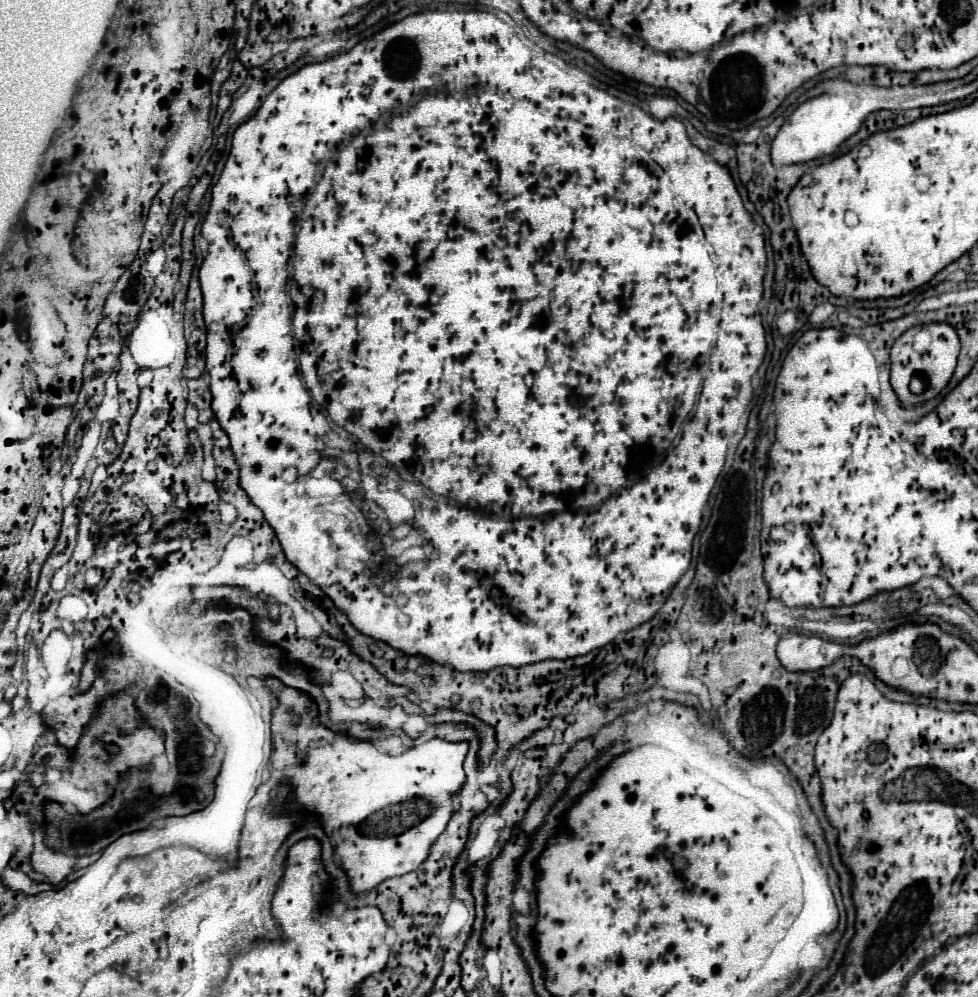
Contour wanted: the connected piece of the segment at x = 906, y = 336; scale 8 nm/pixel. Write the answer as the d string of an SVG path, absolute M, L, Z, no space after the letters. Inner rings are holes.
M931 322L927 326L927 330L931 332L931 344L929 344L929 350L925 350L925 352L917 352L913 348L913 338L915 338L915 334L917 334L919 328L921 326L913 326L907 332L903 332L895 340L895 344L891 348L891 386L897 392L895 396L899 396L899 400L903 402L903 406L911 406L911 404L919 404L919 402L925 402L929 398L935 398L947 386L947 382L951 380L955 364L957 364L957 356L959 356L959 338L957 338L957 332L947 322L935 322L935 324ZM917 374L923 376L925 382L927 382L925 384L927 388L923 388L921 394L913 394L909 390L911 378L917 376Z

